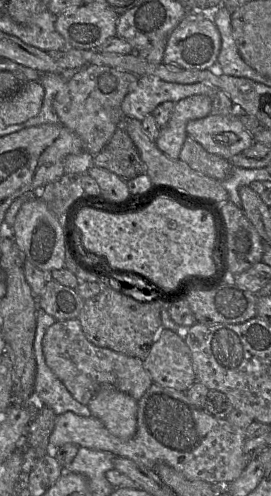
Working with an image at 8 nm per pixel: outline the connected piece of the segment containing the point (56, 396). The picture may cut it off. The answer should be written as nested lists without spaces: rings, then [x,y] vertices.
[[[38,308],[36,318],[37,325],[33,345],[36,359],[35,394],[33,393],[34,407],[36,407],[37,402],[39,406],[50,408],[55,415],[73,412],[84,417],[90,416],[91,412],[88,407],[74,399],[46,364],[43,352],[43,338],[47,329],[57,320],[40,308]]]

